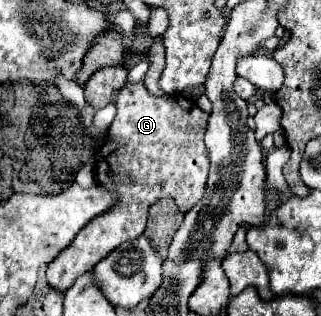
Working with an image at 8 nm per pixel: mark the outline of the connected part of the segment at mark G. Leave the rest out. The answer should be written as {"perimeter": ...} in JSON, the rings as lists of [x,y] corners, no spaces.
{"perimeter":[[[142,82],[128,84],[122,88],[120,98],[116,102],[118,114],[114,122],[108,128],[108,140],[98,148],[96,152],[96,182],[104,190],[112,190],[116,194],[116,200],[112,208],[106,212],[98,214],[94,220],[90,220],[72,240],[68,248],[64,248],[50,264],[46,270],[46,278],[52,288],[56,290],[68,290],[78,276],[84,272],[90,272],[108,252],[118,248],[124,242],[132,242],[144,232],[146,228],[146,218],[148,218],[148,208],[158,202],[164,196],[170,196],[176,200],[178,210],[186,214],[192,210],[204,196],[206,192],[206,172],[208,172],[208,156],[204,148],[204,134],[206,126],[210,120],[210,114],[200,110],[190,98],[184,98],[180,94],[164,94],[164,96],[154,96],[146,90]]]}

